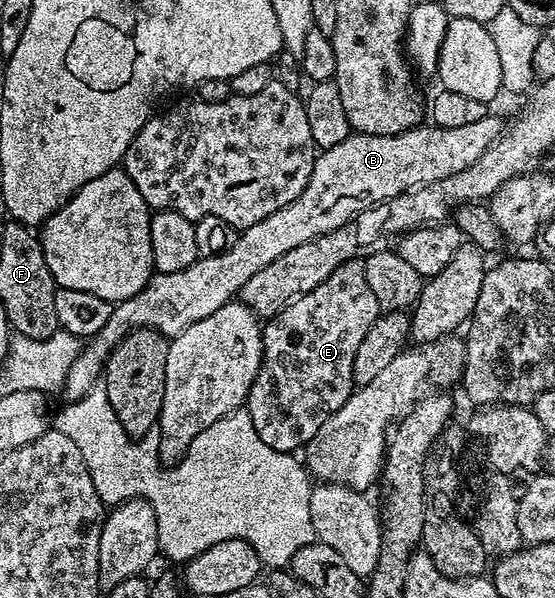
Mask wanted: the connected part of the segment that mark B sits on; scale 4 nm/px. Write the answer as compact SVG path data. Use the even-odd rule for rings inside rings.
M487 114L480 118L480 122L472 122L469 126L459 126L452 130L419 126L391 136L369 136L359 132L344 138L344 142L339 142L336 146L321 149L314 157L312 178L308 178L308 186L304 186L302 193L292 202L288 202L288 206L276 210L276 214L268 214L264 222L256 222L256 226L241 229L236 246L232 246L232 250L215 256L199 256L196 262L192 262L192 266L188 266L188 270L178 270L176 274L155 272L144 286L144 290L140 290L140 294L117 301L108 322L104 322L104 330L96 333L72 362L66 375L64 392L70 395L71 401L75 401L95 391L97 384L94 383L103 379L110 353L130 332L139 328L150 328L167 338L184 334L184 330L188 330L192 322L200 322L200 318L208 318L208 314L216 314L220 306L231 303L241 293L244 282L264 270L264 266L276 262L280 254L288 254L288 250L296 250L296 246L304 246L304 242L312 242L312 238L320 238L332 230L343 228L366 208L385 204L400 194L411 192L413 188L423 188L425 184L440 182L452 174L460 174L460 170L468 170L468 166L475 164L503 132L504 126L502 129L501 122L494 114Z

